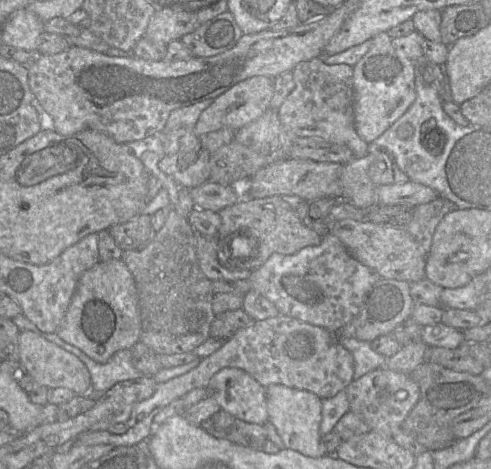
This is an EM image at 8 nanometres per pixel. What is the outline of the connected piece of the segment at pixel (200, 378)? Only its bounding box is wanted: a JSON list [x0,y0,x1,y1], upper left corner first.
[54,314,354,453]

